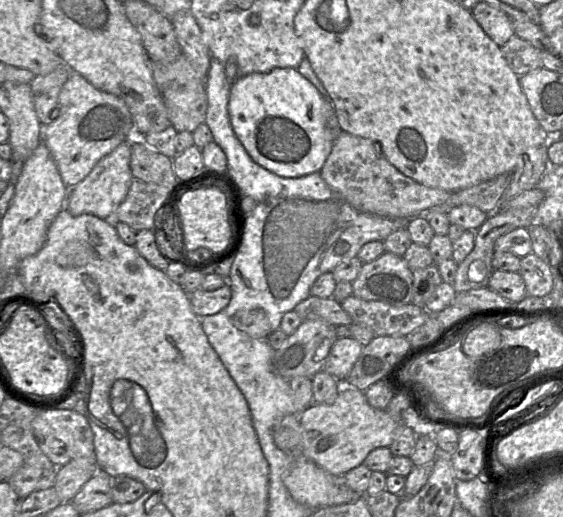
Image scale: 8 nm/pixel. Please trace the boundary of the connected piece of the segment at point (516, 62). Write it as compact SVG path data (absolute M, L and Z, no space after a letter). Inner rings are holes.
M513 35L501 50L510 68L518 76L542 67L541 50L517 35Z

